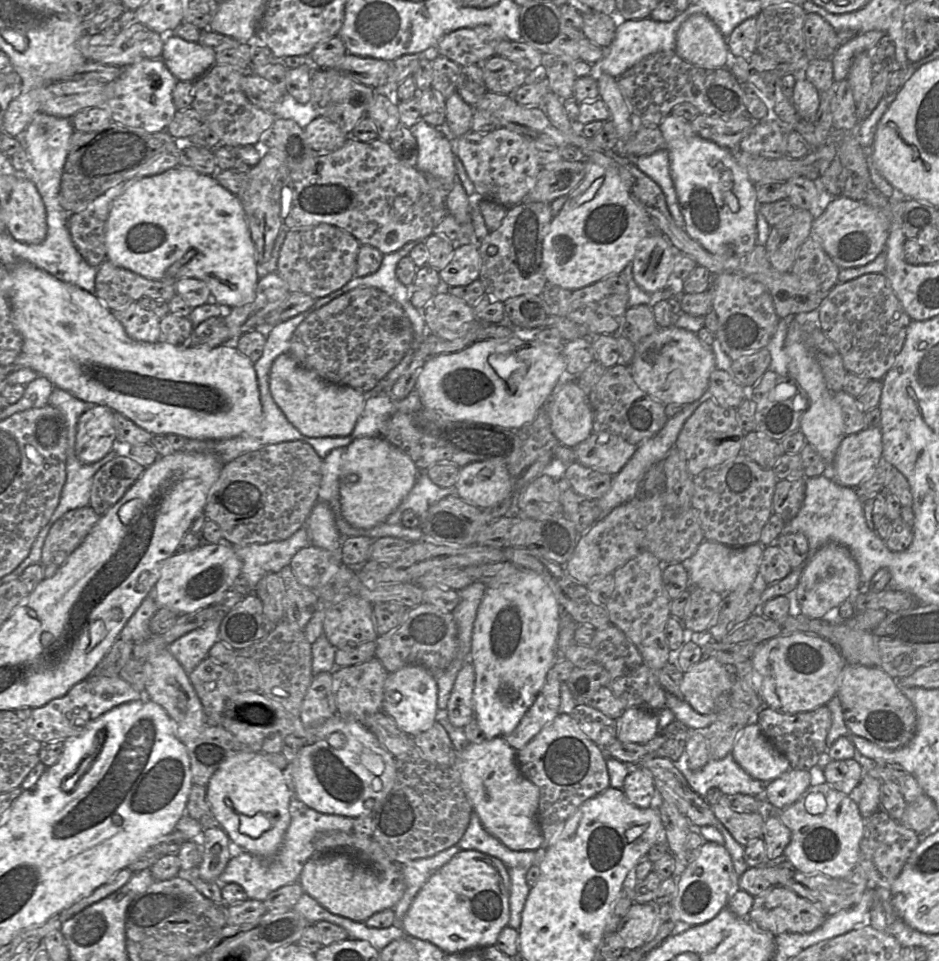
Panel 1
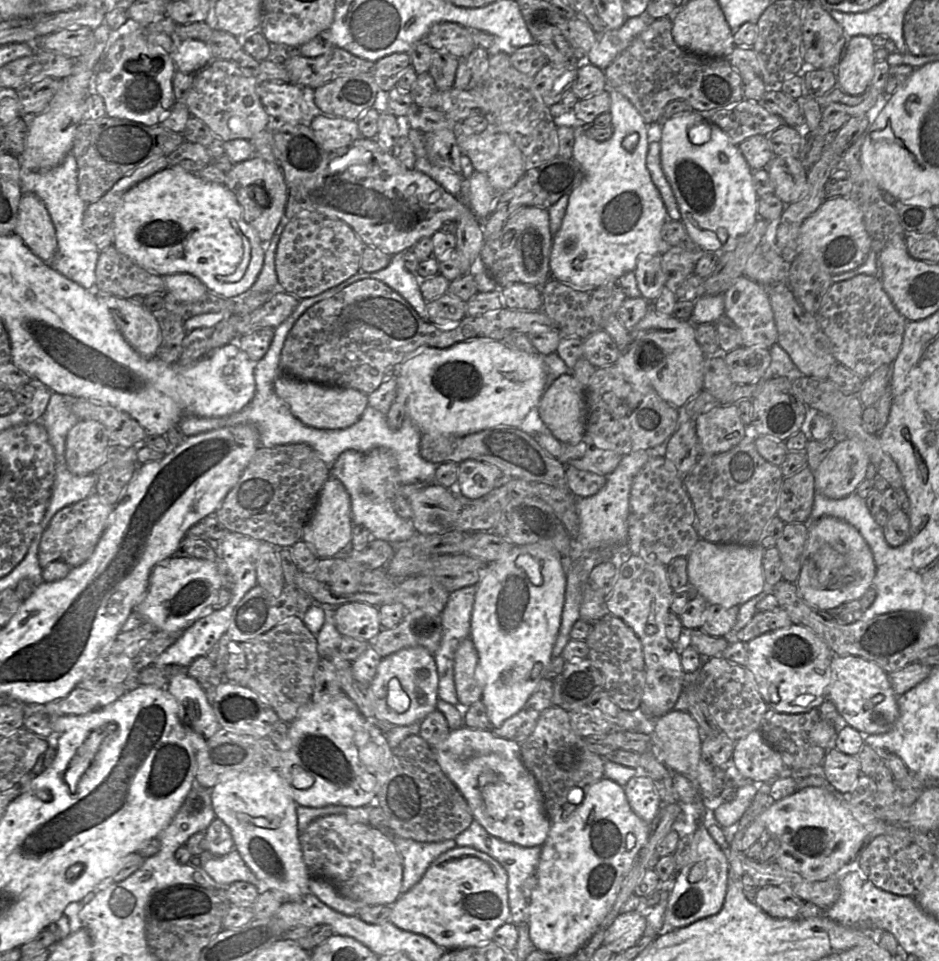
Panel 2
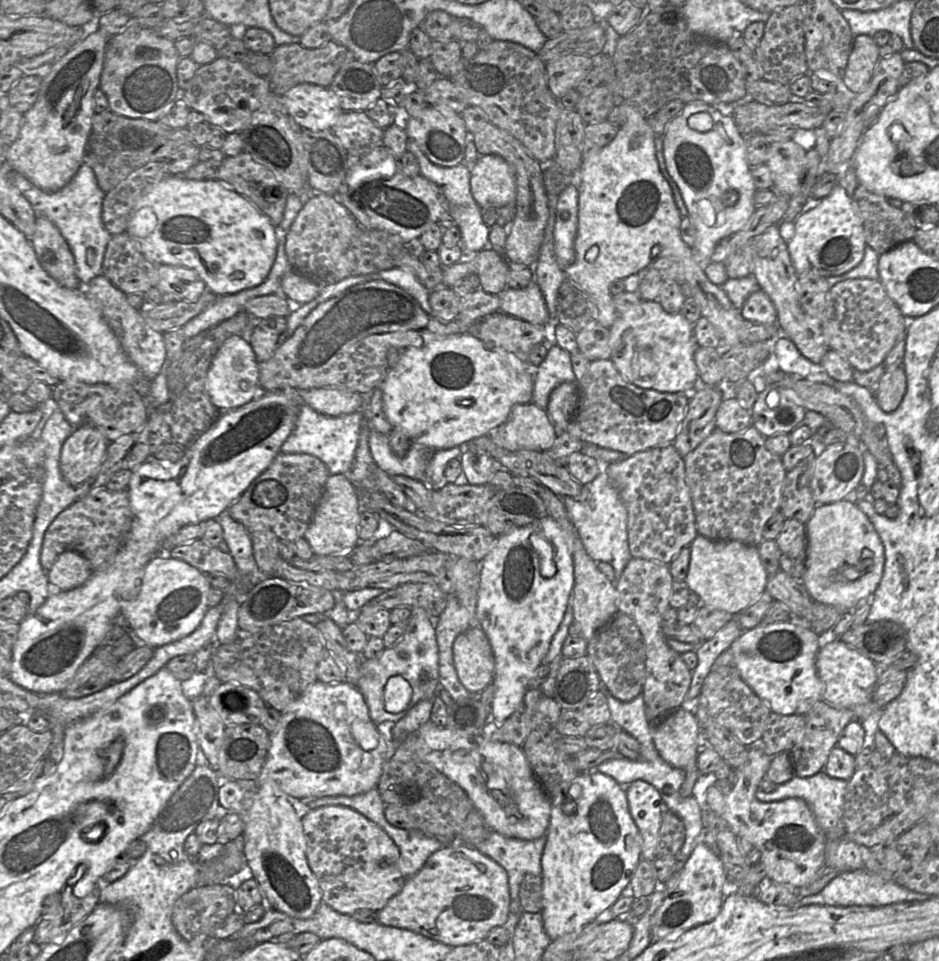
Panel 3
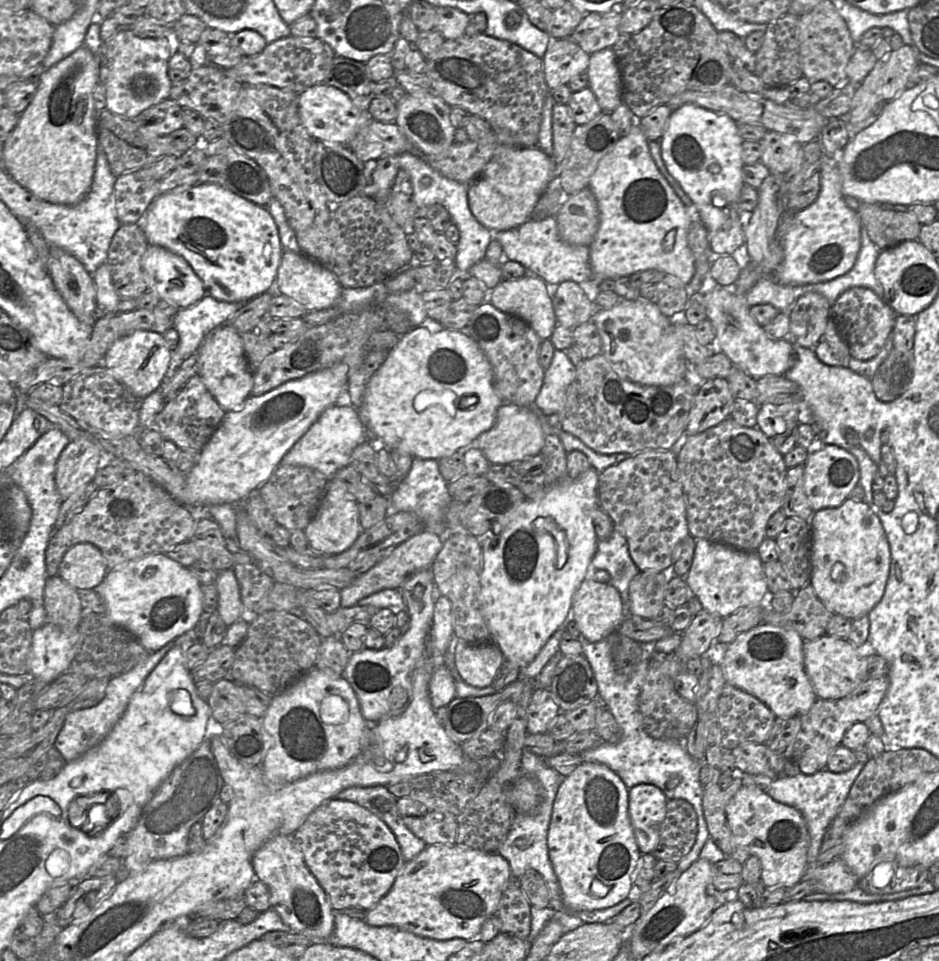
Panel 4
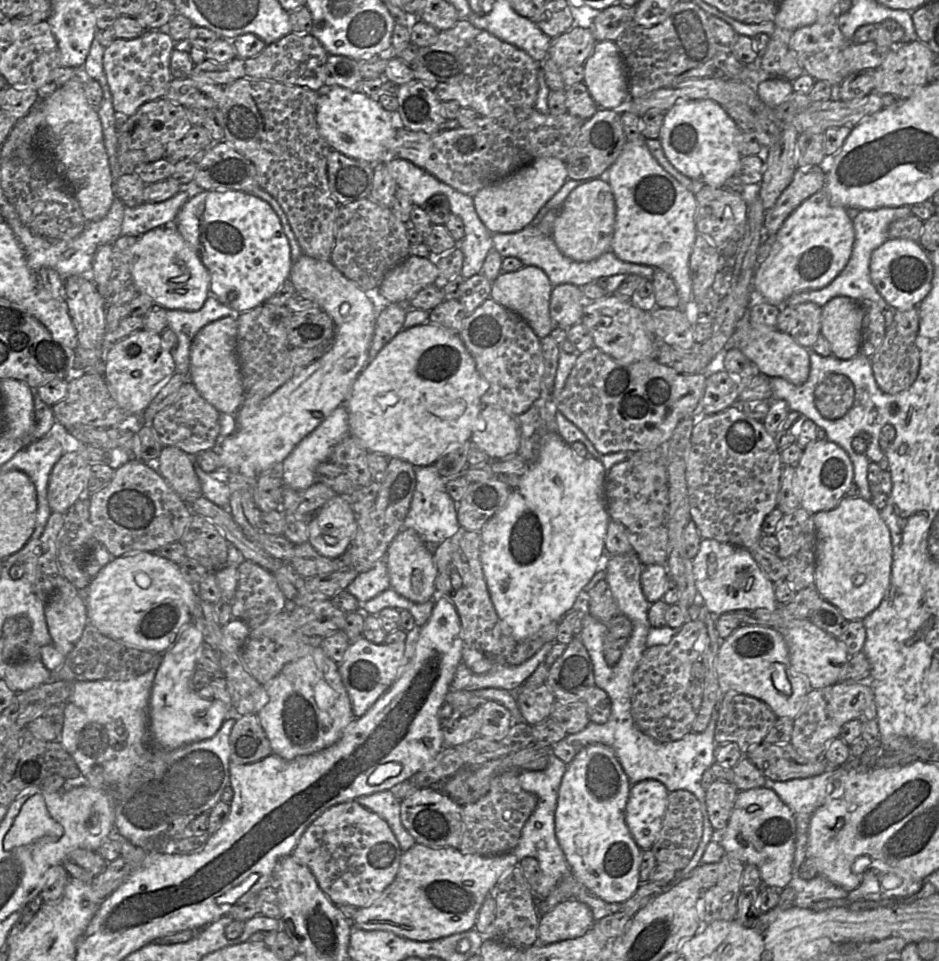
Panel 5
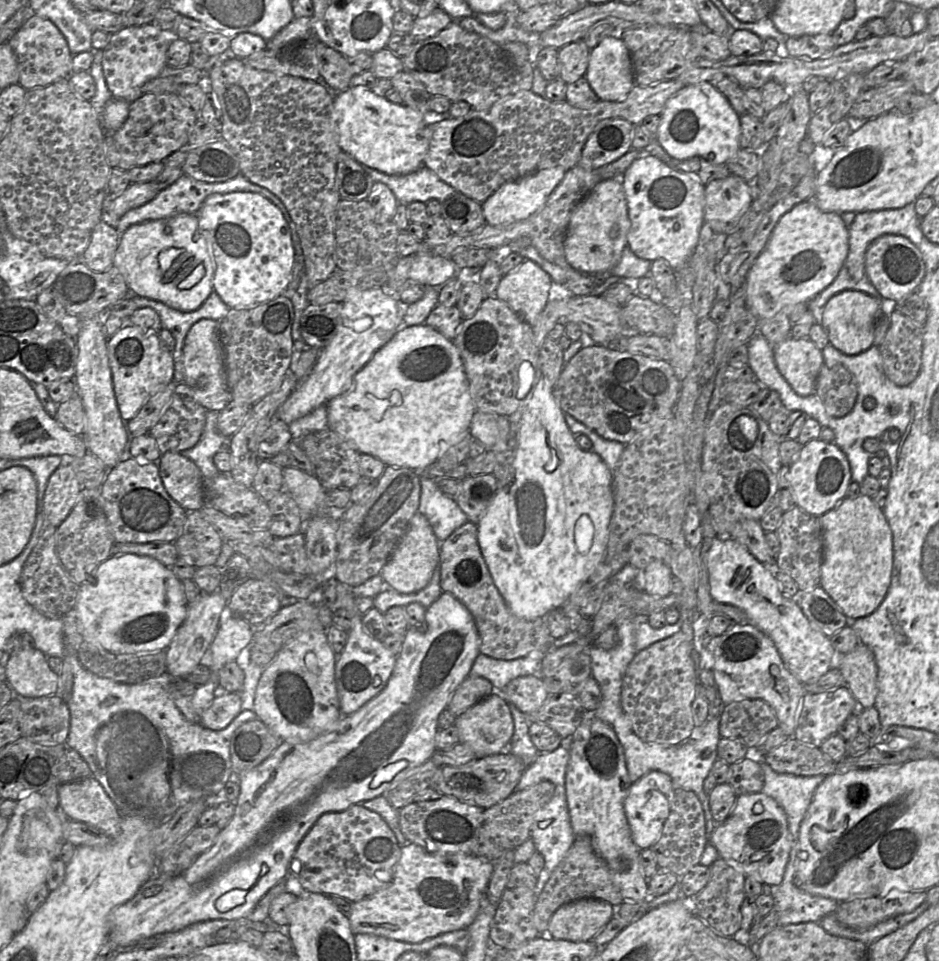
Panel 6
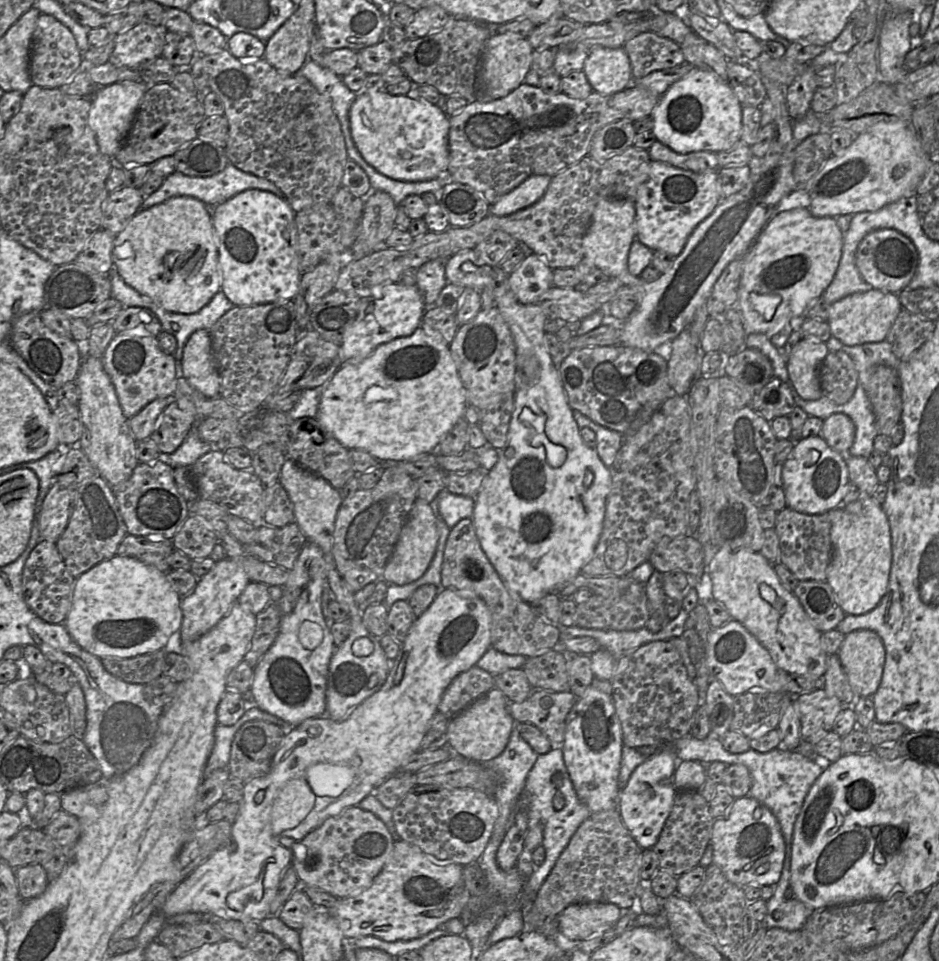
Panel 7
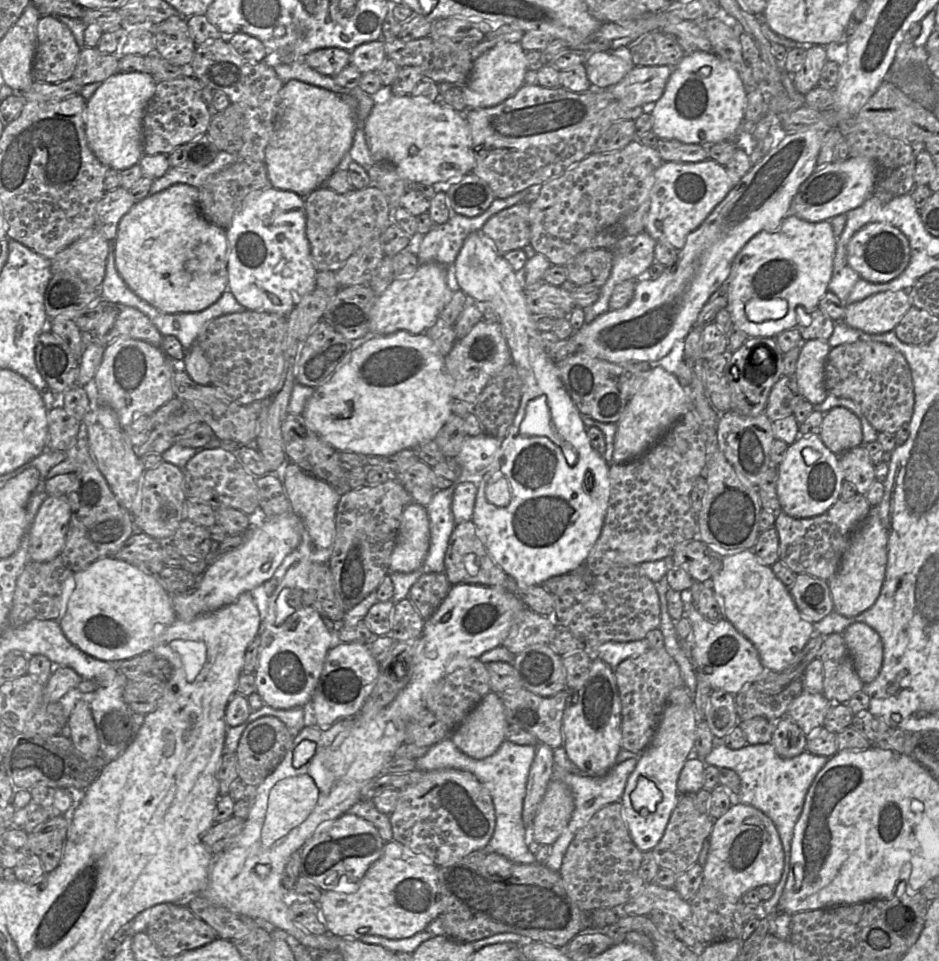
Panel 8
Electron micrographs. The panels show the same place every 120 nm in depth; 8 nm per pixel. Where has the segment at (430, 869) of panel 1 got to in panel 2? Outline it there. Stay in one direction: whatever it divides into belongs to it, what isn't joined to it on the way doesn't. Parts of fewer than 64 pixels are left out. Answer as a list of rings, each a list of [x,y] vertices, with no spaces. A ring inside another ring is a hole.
[[[387,828],[379,829],[389,834],[402,858],[401,893],[407,892],[422,878],[430,864],[442,853],[455,848],[454,840],[440,842],[418,842],[396,836]]]

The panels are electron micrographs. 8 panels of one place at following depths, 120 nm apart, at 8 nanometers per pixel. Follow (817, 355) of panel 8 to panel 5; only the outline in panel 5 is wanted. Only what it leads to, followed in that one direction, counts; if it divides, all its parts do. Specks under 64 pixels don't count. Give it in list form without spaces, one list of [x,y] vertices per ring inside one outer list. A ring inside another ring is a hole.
[[[749,311],[737,322],[736,329],[723,350],[737,348],[756,367],[760,374],[767,377],[780,377],[794,385],[806,382],[810,373],[808,349],[799,345],[793,337],[773,327],[753,324],[749,320]]]

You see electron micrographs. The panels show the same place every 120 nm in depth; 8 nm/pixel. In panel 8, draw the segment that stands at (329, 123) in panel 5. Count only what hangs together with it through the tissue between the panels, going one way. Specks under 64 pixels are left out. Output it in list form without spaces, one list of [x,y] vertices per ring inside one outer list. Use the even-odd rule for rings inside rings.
[[[393,95],[385,102],[374,104],[365,121],[364,132],[374,161],[392,164],[408,184],[421,182],[432,185],[440,182],[452,182],[463,175],[472,173],[475,167],[472,136],[465,115],[440,100],[431,102],[410,95]]]

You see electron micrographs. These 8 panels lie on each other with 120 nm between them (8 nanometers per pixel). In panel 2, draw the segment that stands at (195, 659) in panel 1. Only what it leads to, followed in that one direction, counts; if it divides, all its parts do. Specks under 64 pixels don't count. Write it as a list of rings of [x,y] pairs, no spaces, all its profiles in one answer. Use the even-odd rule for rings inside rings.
[[[252,565],[252,574],[243,574],[240,589],[235,587],[235,589],[231,590],[232,597],[230,602],[223,609],[213,611],[209,615],[198,619],[193,625],[185,629],[178,639],[156,658],[153,665],[176,665],[187,670],[196,658],[209,655],[216,647],[219,639],[226,634],[235,607],[247,594],[247,592],[249,592],[256,585],[258,585],[257,574],[256,570],[254,573]]]

